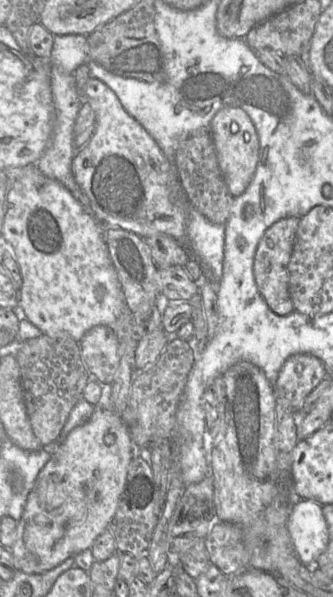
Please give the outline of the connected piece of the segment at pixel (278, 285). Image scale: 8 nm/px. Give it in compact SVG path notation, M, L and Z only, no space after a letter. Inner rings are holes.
M287 217L276 221L264 232L255 253L253 271L257 288L271 310L280 316L289 315L295 310L289 293L288 265L299 221L298 217Z

